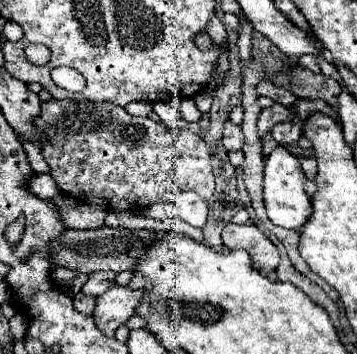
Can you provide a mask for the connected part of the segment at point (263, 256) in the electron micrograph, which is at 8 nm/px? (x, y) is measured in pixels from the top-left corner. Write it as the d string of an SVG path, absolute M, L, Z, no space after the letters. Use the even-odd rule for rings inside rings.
M229 223L229 225L225 225L223 245L229 249L245 249L247 253L251 253L255 267L263 275L269 275L279 265L277 247L253 223L247 223L247 225Z

